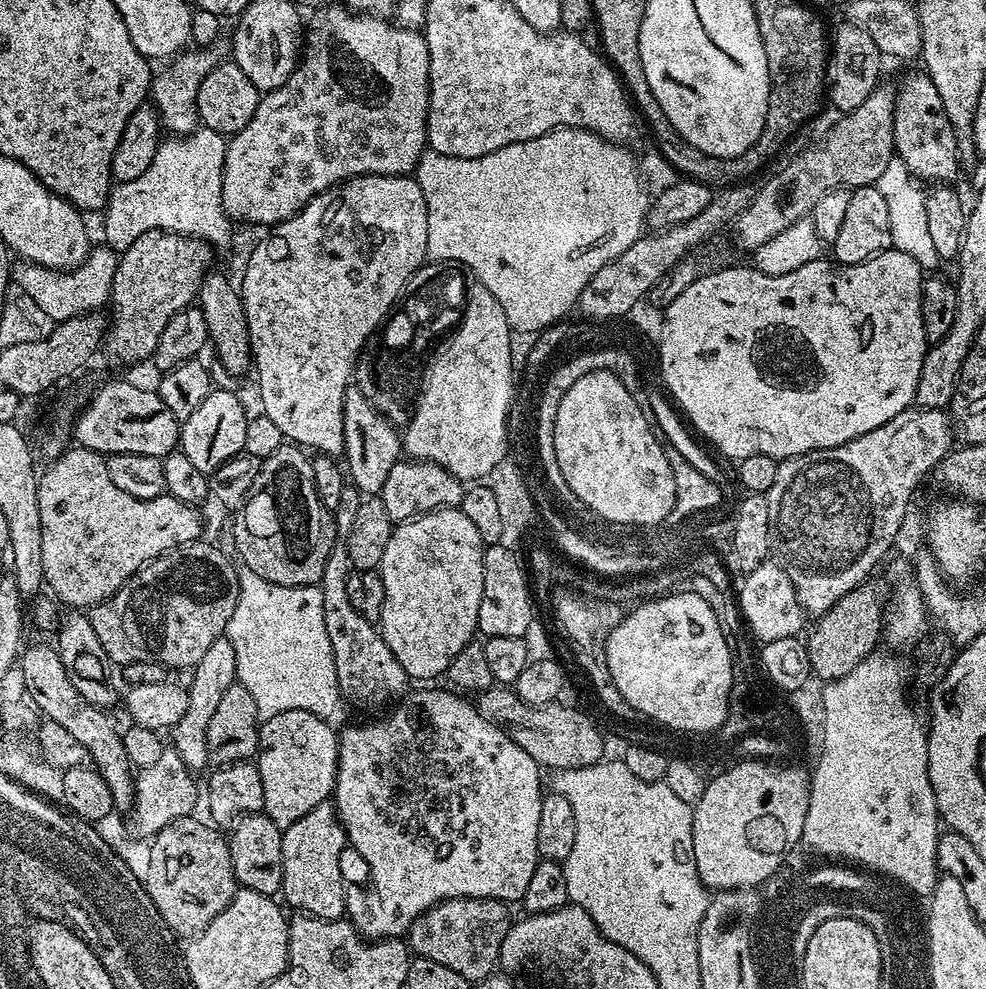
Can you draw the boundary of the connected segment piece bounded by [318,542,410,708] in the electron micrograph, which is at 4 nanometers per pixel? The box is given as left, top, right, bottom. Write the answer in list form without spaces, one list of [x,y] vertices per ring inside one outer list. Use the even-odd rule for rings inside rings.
[[[337,542],[330,558],[326,558],[326,570],[322,570],[318,585],[322,594],[322,614],[326,618],[326,634],[330,634],[334,670],[338,674],[341,697],[360,708],[376,708],[387,700],[395,701],[403,697],[410,678],[402,670],[398,658],[394,658],[390,646],[386,646],[381,638],[379,627],[373,621],[371,624],[364,617],[366,615],[363,611],[350,604],[346,580],[353,571],[347,543]]]

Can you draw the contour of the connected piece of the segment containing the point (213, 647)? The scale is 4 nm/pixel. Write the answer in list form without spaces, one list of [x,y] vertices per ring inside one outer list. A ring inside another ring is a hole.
[[[227,635],[218,637],[202,654],[202,658],[196,667],[191,669],[190,676],[192,681],[187,681],[186,687],[189,694],[189,708],[186,714],[171,729],[172,736],[171,747],[180,755],[182,762],[193,770],[209,767],[209,755],[207,750],[207,726],[210,718],[214,715],[214,710],[218,707],[226,690],[230,689],[232,684],[237,683],[236,678],[236,659],[234,658],[234,646],[229,642]]]

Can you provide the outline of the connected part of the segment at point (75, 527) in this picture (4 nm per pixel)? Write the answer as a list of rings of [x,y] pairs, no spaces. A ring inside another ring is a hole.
[[[69,447],[49,463],[52,465],[45,472],[43,469],[39,473],[36,485],[38,514],[42,522],[44,582],[47,591],[61,605],[69,604],[67,607],[72,610],[91,610],[96,604],[101,604],[145,564],[185,544],[199,541],[200,531],[204,528],[199,507],[183,504],[167,494],[157,500],[139,500],[118,490],[118,486],[110,482],[104,461],[105,457],[94,450]]]

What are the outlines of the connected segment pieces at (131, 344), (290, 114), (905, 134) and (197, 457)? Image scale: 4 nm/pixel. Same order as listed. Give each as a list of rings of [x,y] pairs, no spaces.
[[[162,229],[142,234],[128,249],[121,251],[114,270],[110,297],[112,320],[110,316],[106,324],[103,355],[108,355],[116,364],[140,364],[152,357],[162,338],[162,330],[166,330],[166,322],[170,322],[178,310],[189,307],[199,297],[204,276],[213,267],[212,256],[214,257],[214,249],[206,240]]]
[[[347,7],[321,8],[306,24],[306,47],[296,69],[282,86],[261,95],[258,110],[248,125],[227,141],[225,170],[222,178],[224,214],[233,221],[246,220],[250,224],[275,226],[300,212],[315,196],[320,196],[337,184],[355,176],[406,176],[415,173],[416,163],[428,148],[428,87],[430,86],[430,54],[423,35],[414,28],[401,28],[388,18],[353,14]]]
[[[927,74],[919,75],[906,77],[900,88],[895,89],[894,152],[899,160],[906,162],[917,180],[952,182],[962,167],[954,126],[950,126],[950,118],[946,118],[946,109],[942,107],[942,98],[938,98],[938,90],[934,90],[934,82],[930,82]]]
[[[213,387],[211,394],[202,402],[202,406],[198,406],[198,410],[194,410],[194,414],[190,414],[190,418],[183,420],[180,425],[179,451],[184,452],[186,458],[190,458],[190,462],[194,462],[194,466],[198,466],[198,470],[210,474],[218,466],[222,466],[222,462],[239,456],[244,451],[246,426],[250,416],[249,413],[244,413],[244,404],[234,393],[235,391],[227,388]]]

